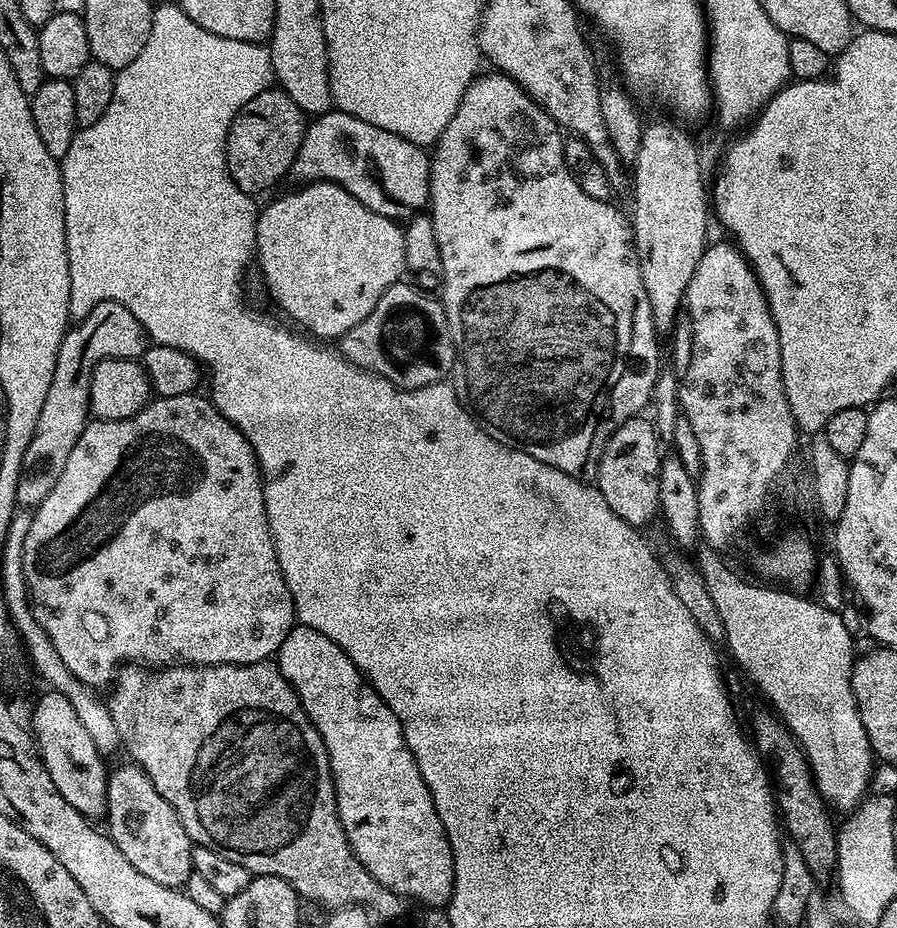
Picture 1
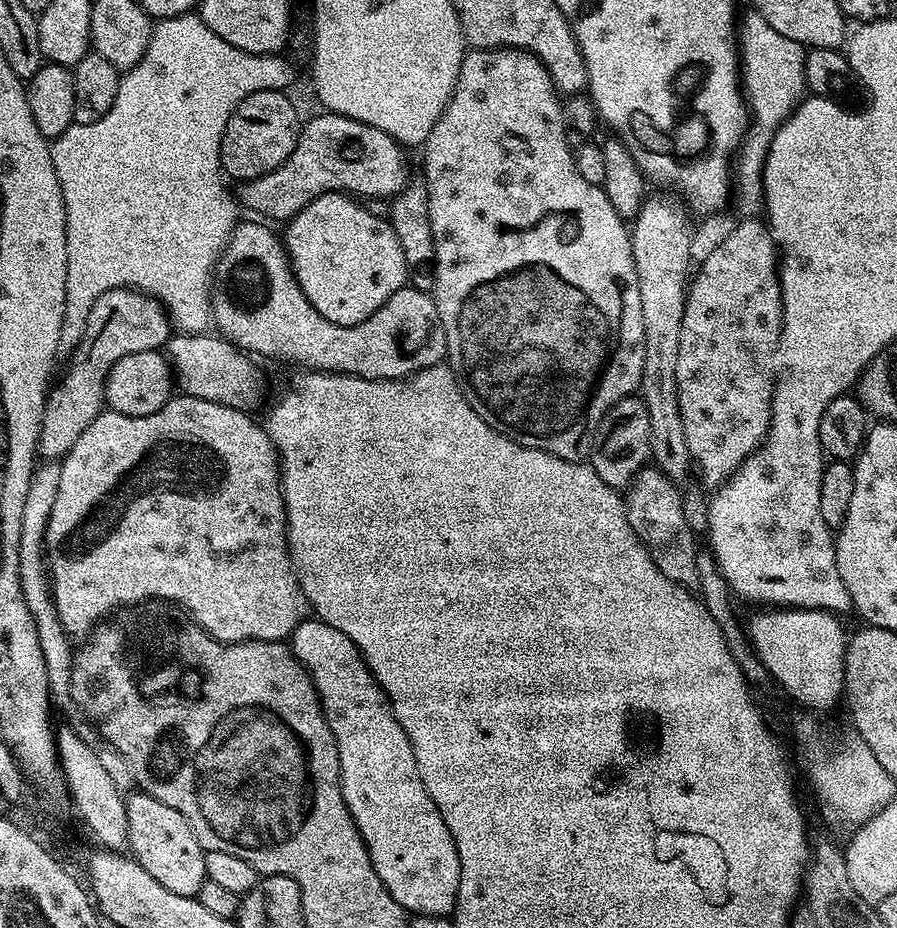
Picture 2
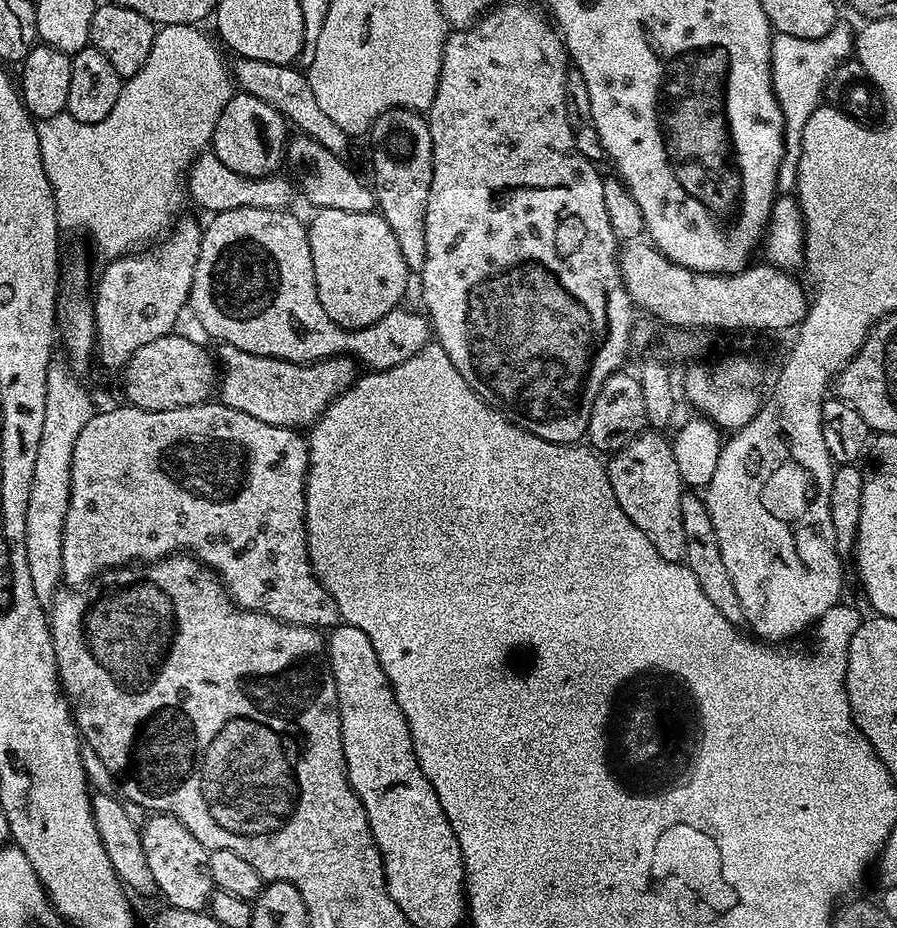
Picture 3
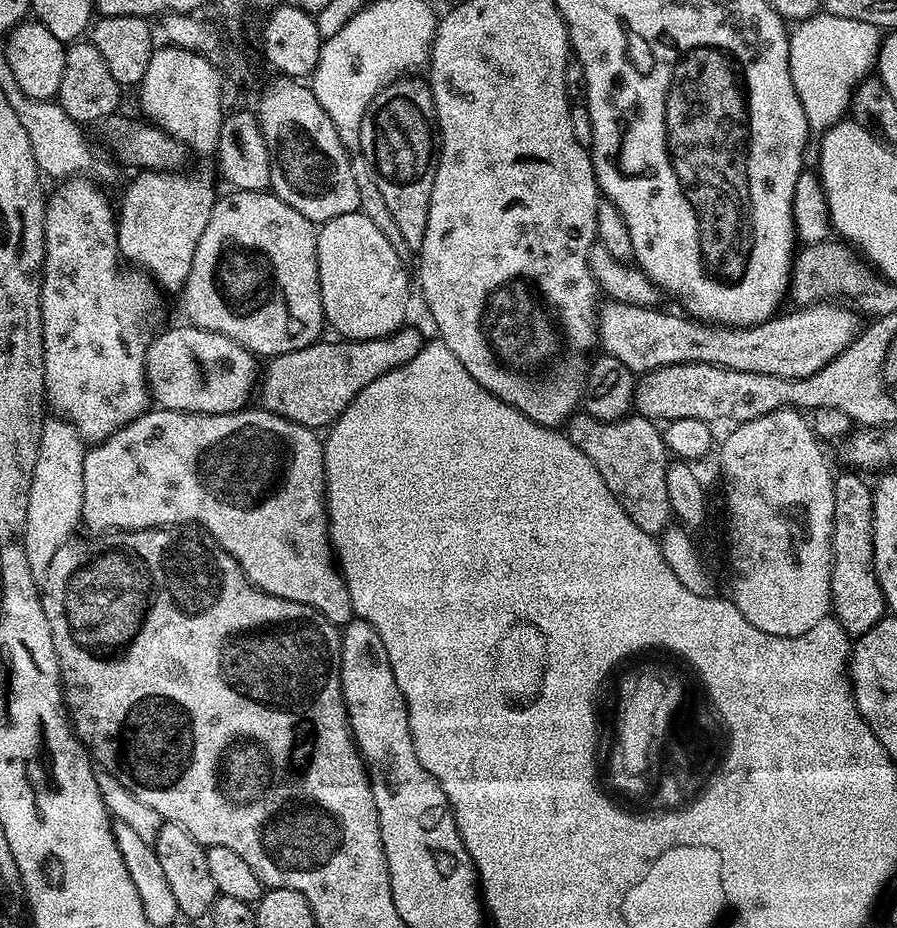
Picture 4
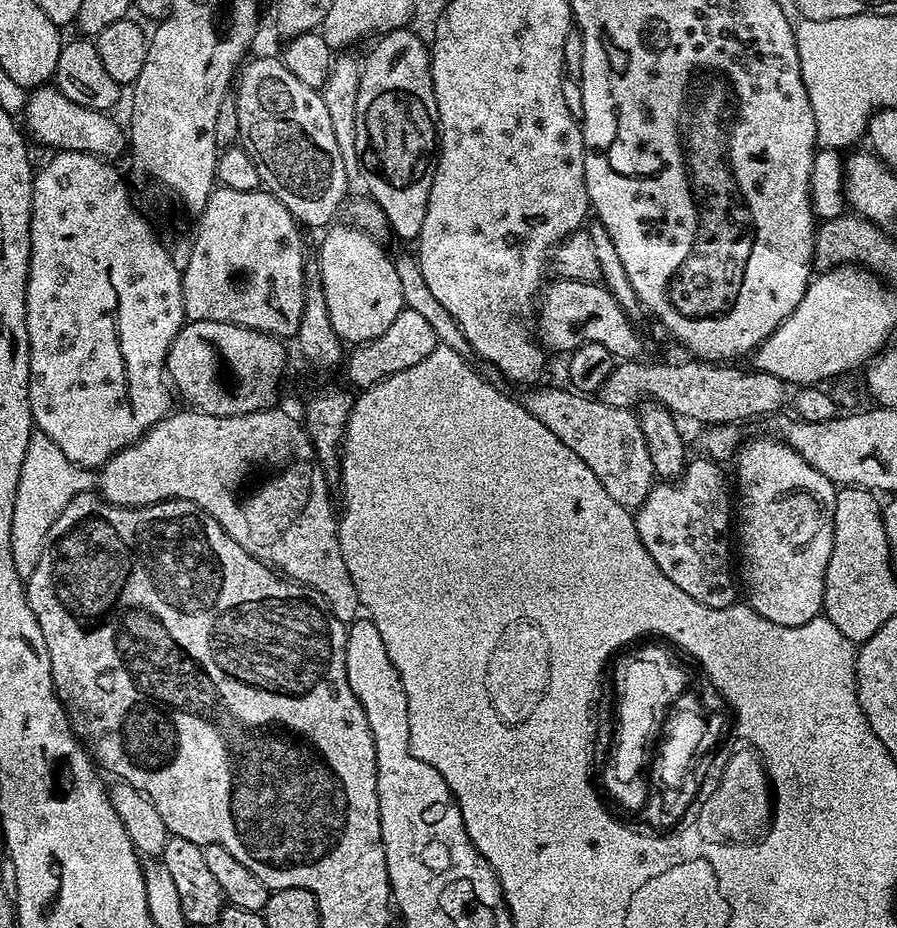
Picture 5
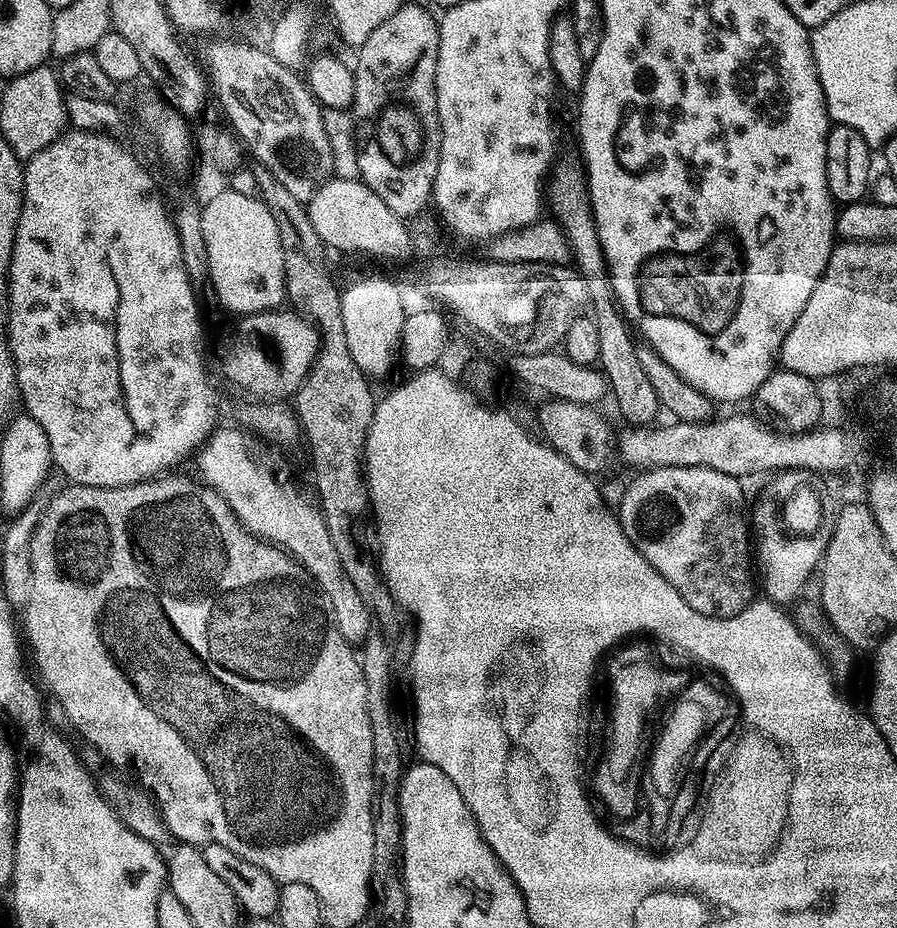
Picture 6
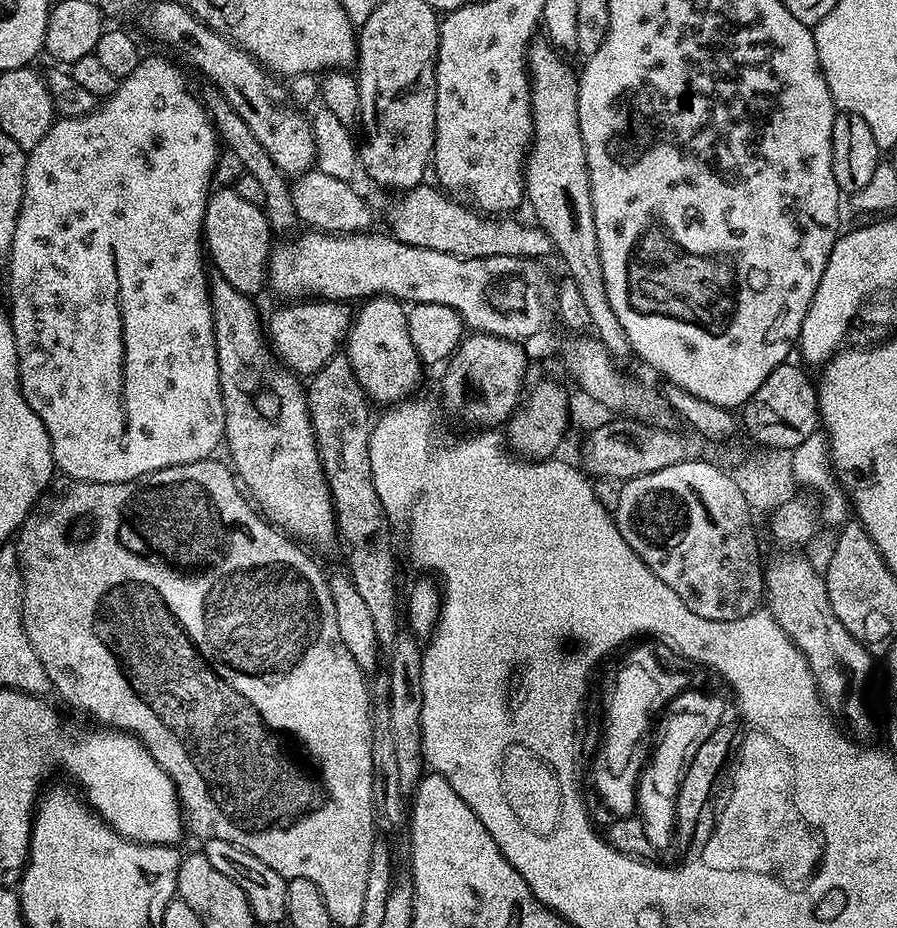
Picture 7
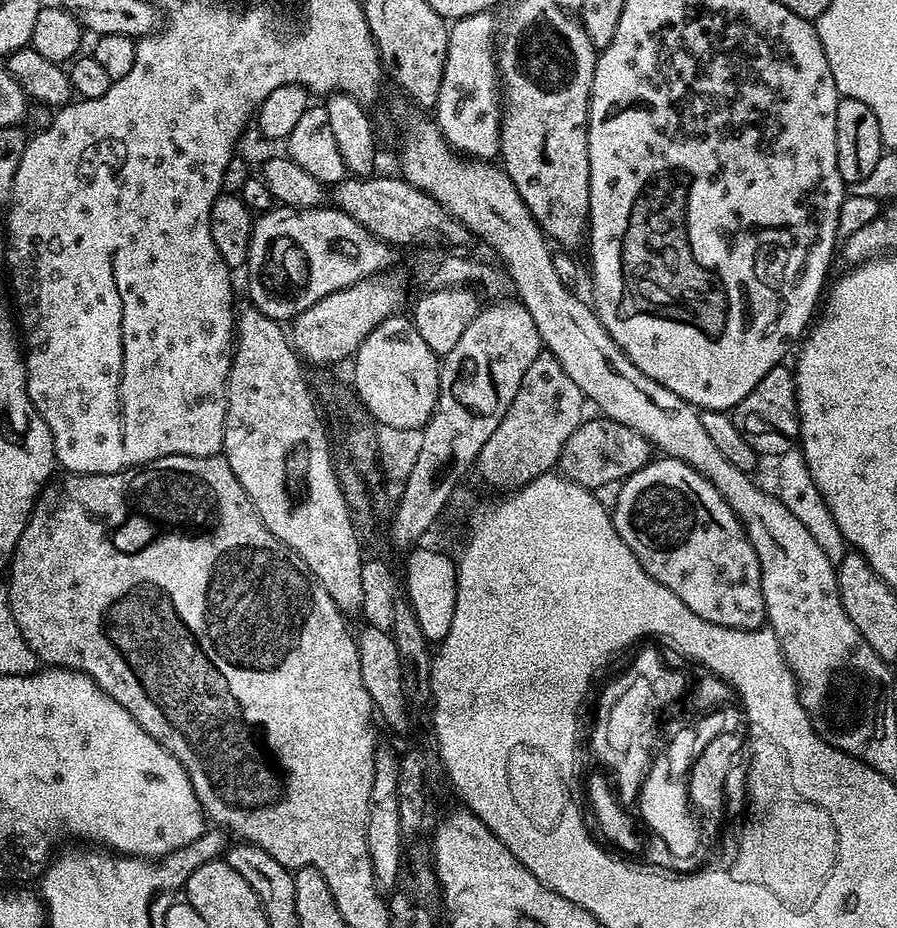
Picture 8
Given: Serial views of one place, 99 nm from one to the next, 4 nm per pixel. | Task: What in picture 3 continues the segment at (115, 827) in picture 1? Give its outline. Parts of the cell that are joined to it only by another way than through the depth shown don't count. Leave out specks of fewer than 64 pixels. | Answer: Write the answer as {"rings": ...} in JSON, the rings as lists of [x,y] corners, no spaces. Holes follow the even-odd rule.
{"rings":[[[152,814],[144,820],[140,828],[142,849],[146,854],[146,861],[150,866],[153,874],[153,882],[155,891],[160,891],[165,896],[167,903],[171,907],[178,910],[194,910],[199,912],[207,909],[208,898],[214,891],[214,885],[210,878],[210,862],[208,861],[209,849],[202,846],[202,842],[198,842],[198,838],[194,838],[194,834],[190,834],[190,830],[177,816],[167,814]]]}

